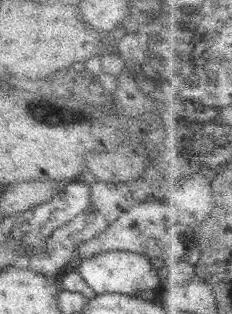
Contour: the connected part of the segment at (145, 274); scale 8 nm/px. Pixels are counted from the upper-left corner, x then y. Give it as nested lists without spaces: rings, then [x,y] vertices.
[[[121,250],[99,252],[82,259],[79,264],[74,265],[74,269],[95,295],[116,293],[126,296],[155,296],[162,285],[159,277],[159,264],[136,252]]]

